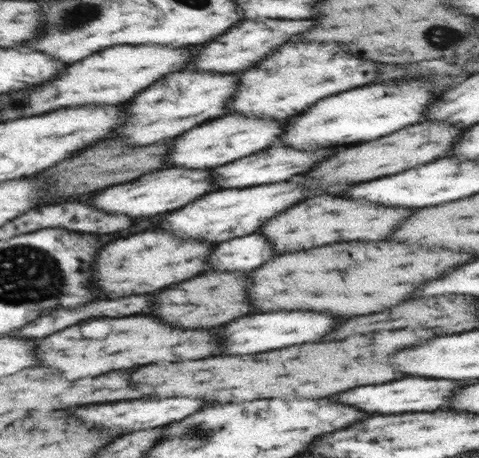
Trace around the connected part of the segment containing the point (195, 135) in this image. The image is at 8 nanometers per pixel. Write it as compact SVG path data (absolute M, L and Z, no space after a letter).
M242 115L220 117L214 123L206 121L204 125L176 137L172 141L172 149L168 153L168 167L188 167L188 169L206 169L206 167L220 167L232 163L240 157L254 155L278 141L284 131L284 123L274 119L250 119Z

